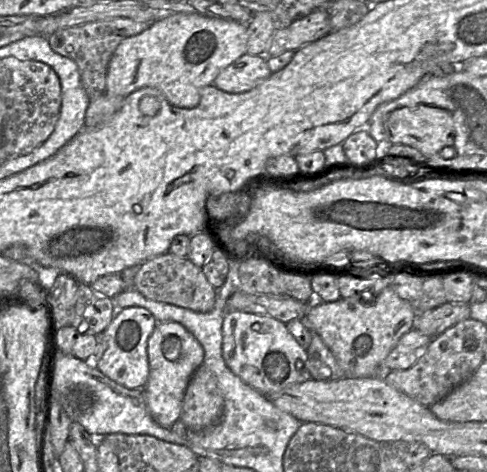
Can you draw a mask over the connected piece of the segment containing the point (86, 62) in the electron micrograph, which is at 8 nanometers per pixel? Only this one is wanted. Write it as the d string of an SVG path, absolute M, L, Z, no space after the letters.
M114 18L64 28L47 38L54 52L73 60L77 64L81 76L81 83L89 99L92 100L105 93L108 64L117 46L124 39L140 34L150 24L137 22L130 18Z

